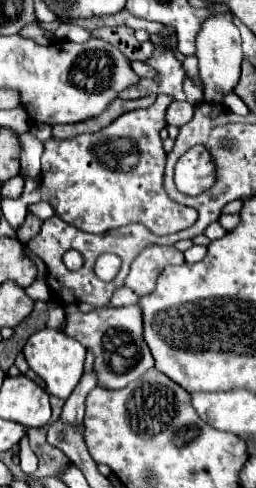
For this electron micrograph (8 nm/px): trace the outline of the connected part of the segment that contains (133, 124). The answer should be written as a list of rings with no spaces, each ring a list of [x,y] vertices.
[[[157,96],[151,108],[127,112],[105,130],[69,140],[49,138],[45,142],[41,196],[55,208],[61,220],[91,234],[105,234],[113,228],[139,222],[157,236],[185,230],[197,220],[197,210],[171,202],[163,188],[167,154],[159,132],[167,126],[165,110],[171,102],[171,96]]]

